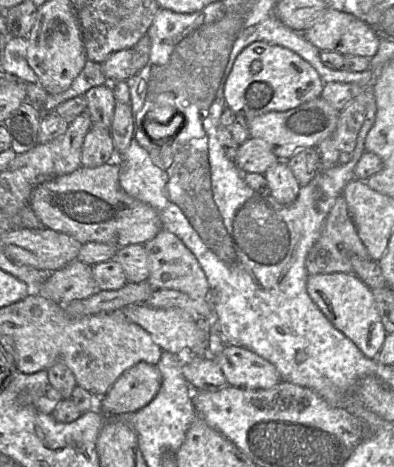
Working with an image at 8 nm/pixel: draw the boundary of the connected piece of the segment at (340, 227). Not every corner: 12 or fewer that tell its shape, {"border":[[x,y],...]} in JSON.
{"border":[[341,194],[307,254],[309,276],[371,259]]}

